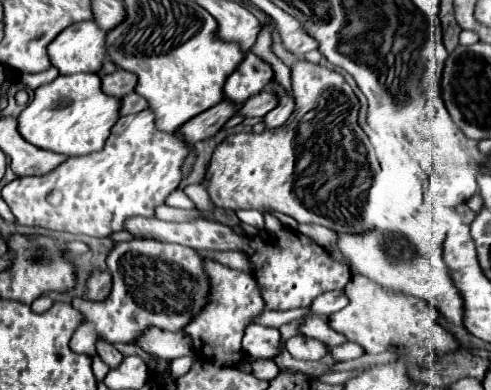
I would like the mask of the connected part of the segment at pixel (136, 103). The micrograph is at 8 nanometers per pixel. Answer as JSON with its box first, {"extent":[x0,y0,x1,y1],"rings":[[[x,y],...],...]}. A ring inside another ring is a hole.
{"extent":[120,92,148,114],"rings":[[[132,92],[132,94],[128,94],[128,96],[122,98],[120,114],[136,114],[136,112],[140,112],[140,110],[144,110],[144,108],[148,108],[148,106],[146,106],[146,100],[144,100],[142,96],[138,96],[136,92]]]}

